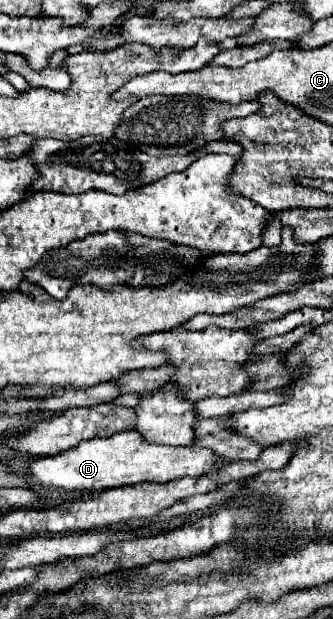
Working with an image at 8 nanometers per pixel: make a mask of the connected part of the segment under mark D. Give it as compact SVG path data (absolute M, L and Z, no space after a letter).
M118 432L108 438L92 438L80 442L76 448L54 456L38 458L30 464L36 482L46 488L60 490L106 490L116 486L130 486L138 482L170 482L182 476L202 476L220 468L220 460L208 448L196 446L164 446L152 444L140 432Z

